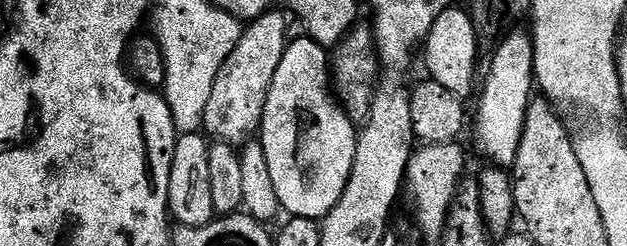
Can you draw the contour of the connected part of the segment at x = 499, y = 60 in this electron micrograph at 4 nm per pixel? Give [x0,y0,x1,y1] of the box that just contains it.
[477,31,535,170]

